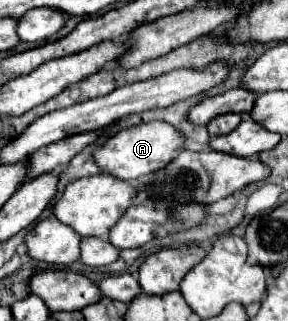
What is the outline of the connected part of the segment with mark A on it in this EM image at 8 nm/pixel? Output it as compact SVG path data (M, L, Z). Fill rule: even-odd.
M153 121L153 123L141 123L135 127L121 129L93 151L93 161L103 173L133 183L141 175L163 169L177 155L181 147L183 147L183 137L175 127L163 121Z

